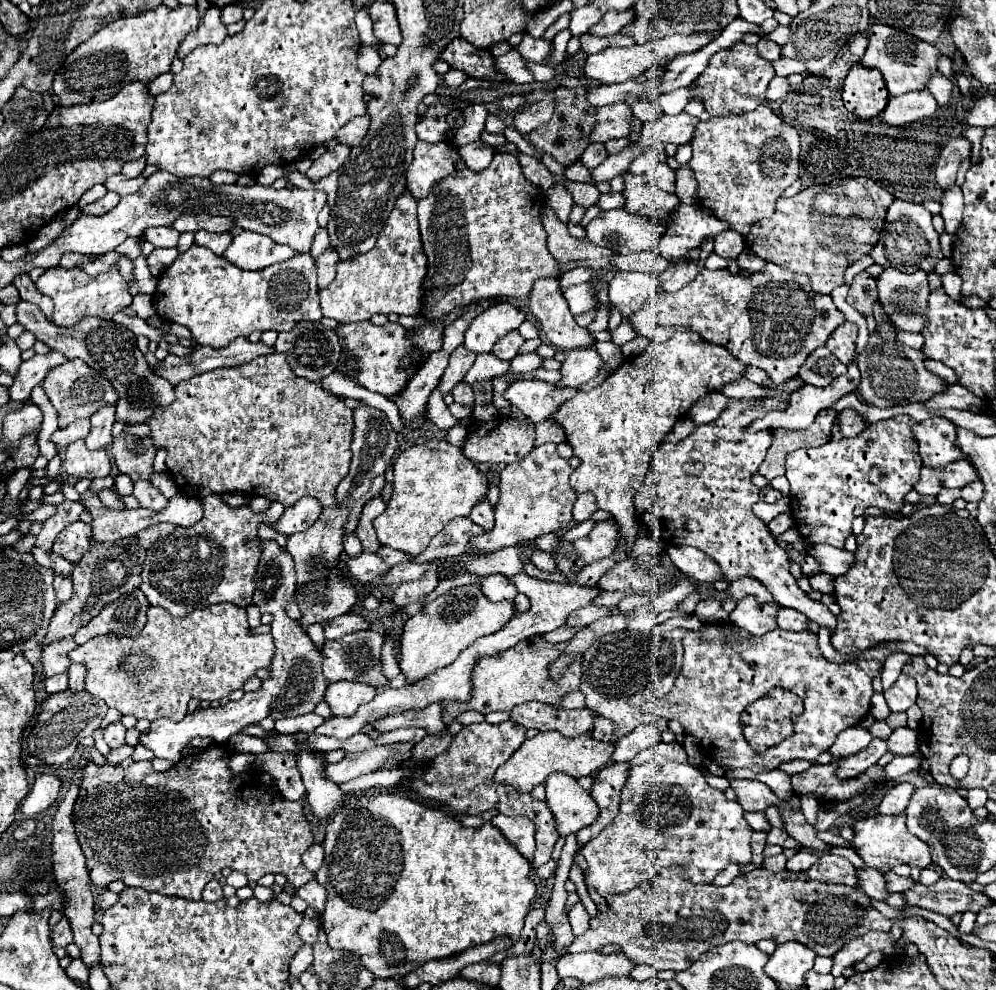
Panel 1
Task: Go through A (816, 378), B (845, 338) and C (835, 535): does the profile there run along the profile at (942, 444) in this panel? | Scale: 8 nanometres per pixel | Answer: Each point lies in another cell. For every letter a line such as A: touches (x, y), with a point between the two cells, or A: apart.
A: apart
B: apart
C: touches (917, 443)

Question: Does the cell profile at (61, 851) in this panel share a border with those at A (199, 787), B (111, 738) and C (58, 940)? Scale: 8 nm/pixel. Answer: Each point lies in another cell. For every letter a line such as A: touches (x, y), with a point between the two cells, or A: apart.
A: touches (74, 826)
B: apart
C: touches (69, 926)

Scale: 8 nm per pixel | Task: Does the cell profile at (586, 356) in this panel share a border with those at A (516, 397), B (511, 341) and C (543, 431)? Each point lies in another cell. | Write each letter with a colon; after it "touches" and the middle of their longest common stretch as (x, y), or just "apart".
A: touches (565, 387)
B: apart
C: apart

